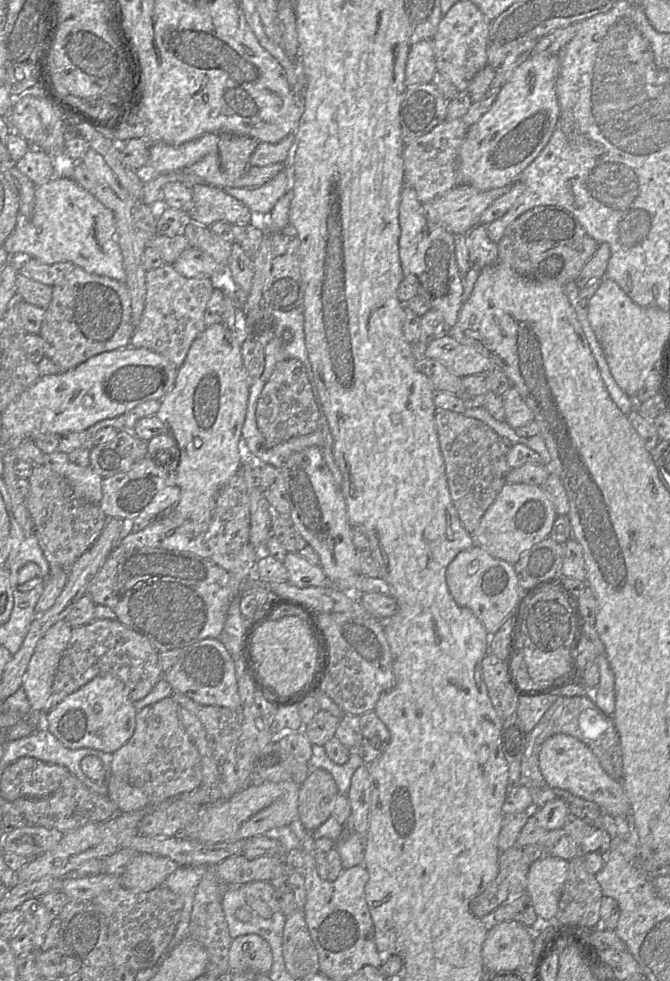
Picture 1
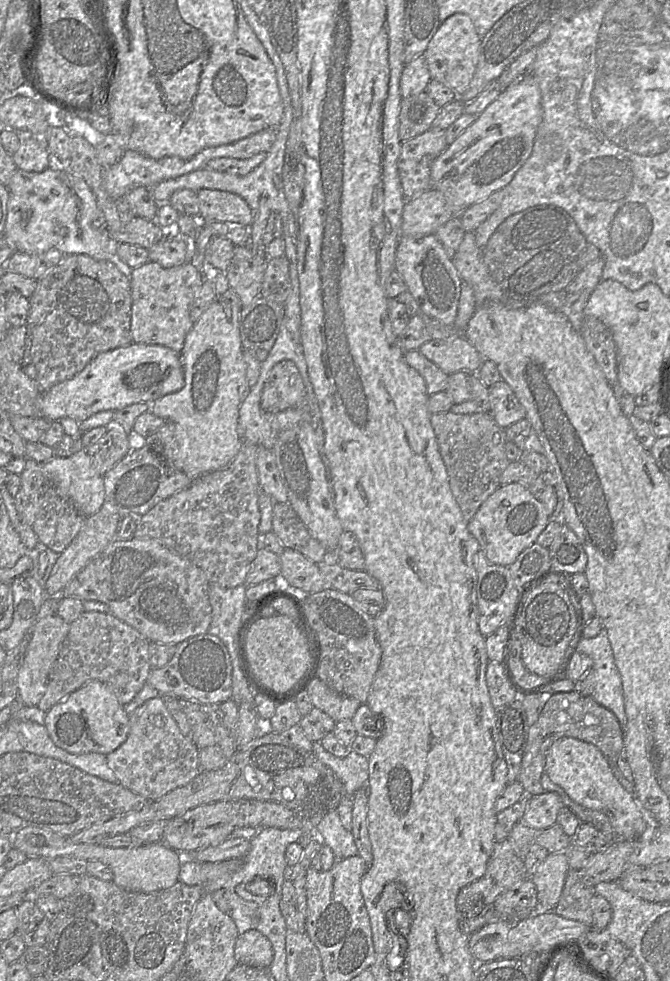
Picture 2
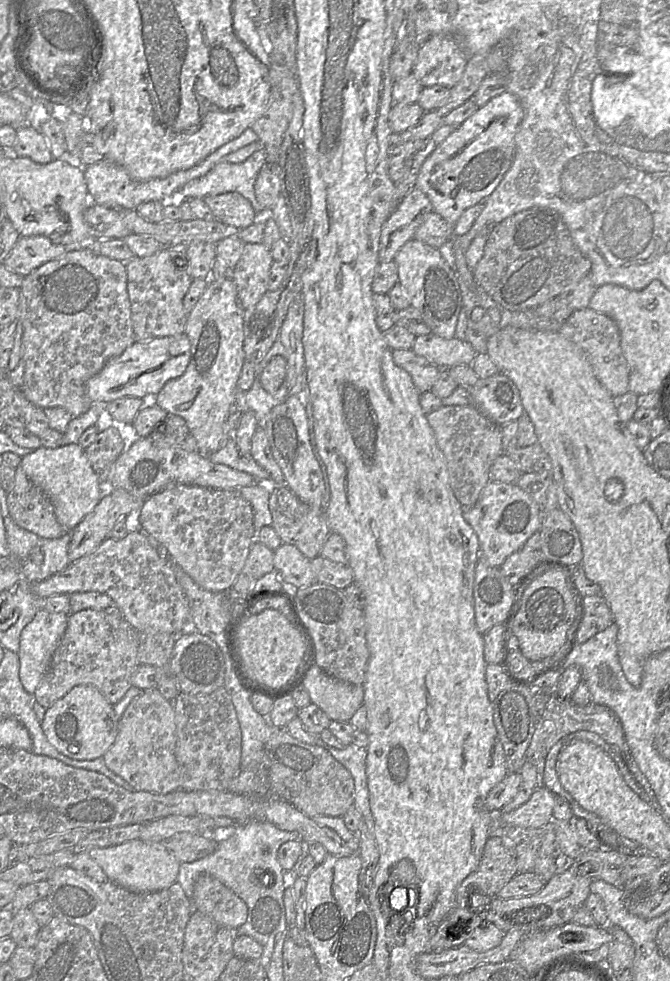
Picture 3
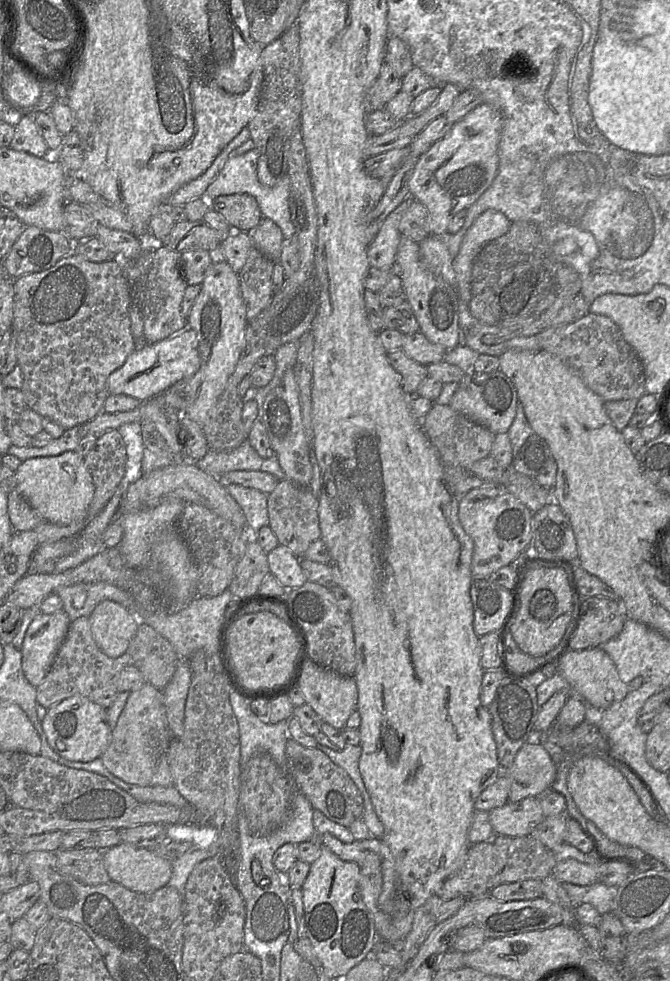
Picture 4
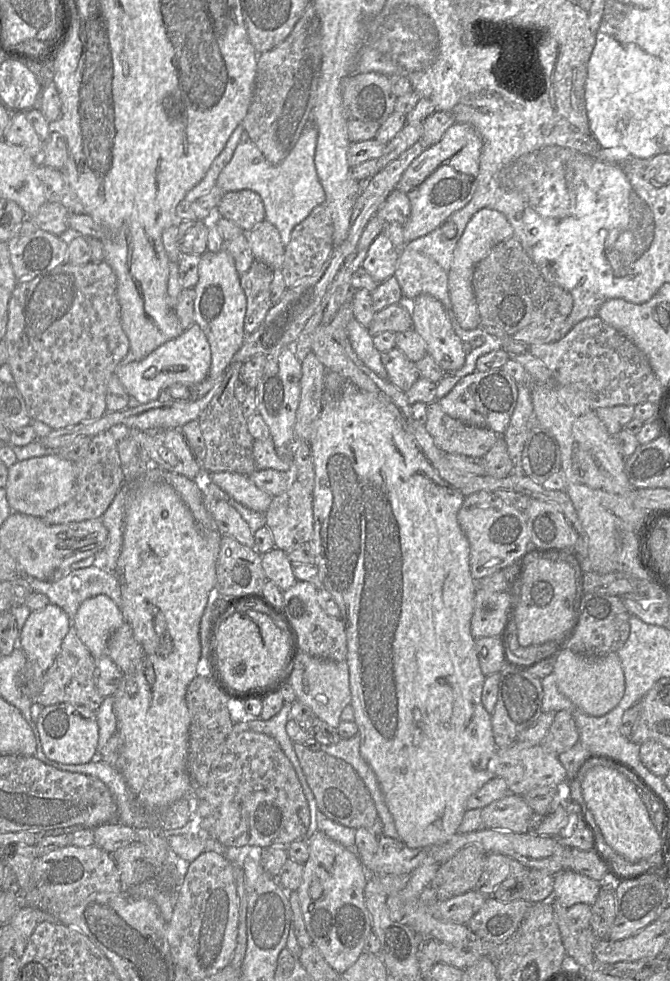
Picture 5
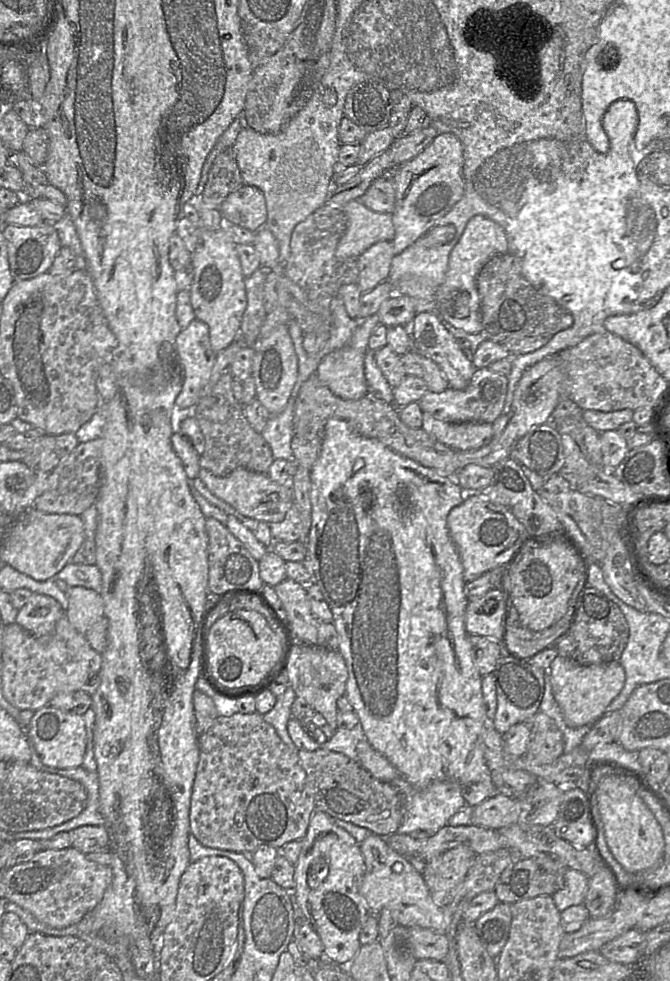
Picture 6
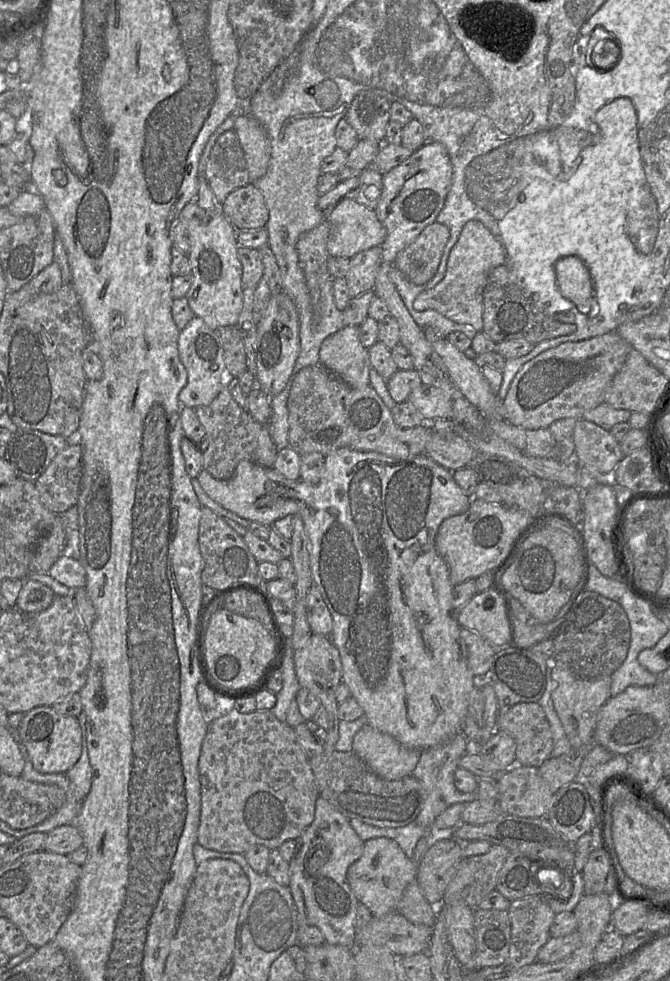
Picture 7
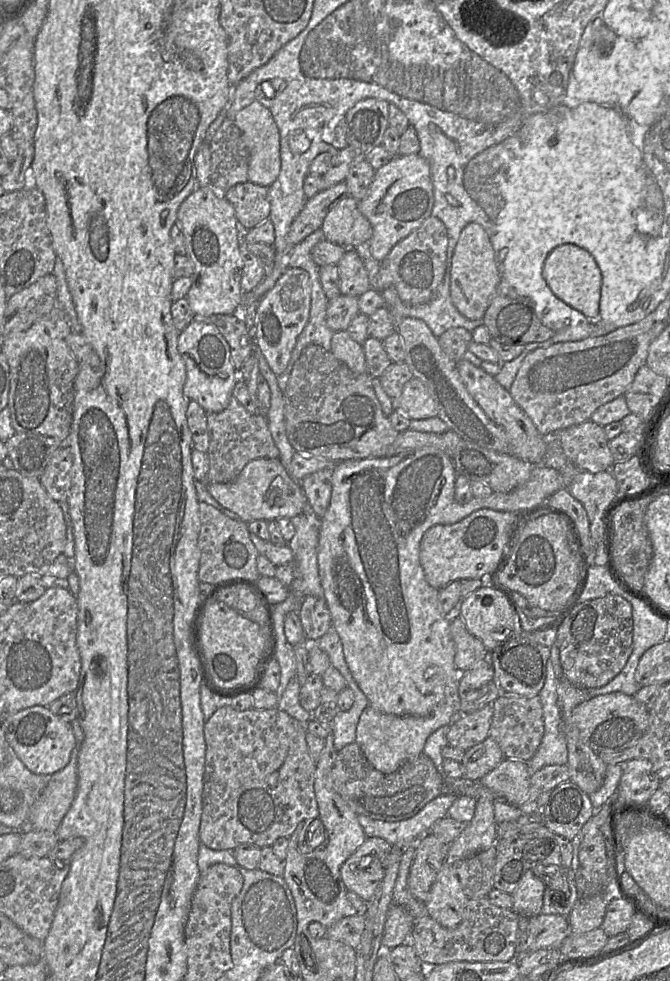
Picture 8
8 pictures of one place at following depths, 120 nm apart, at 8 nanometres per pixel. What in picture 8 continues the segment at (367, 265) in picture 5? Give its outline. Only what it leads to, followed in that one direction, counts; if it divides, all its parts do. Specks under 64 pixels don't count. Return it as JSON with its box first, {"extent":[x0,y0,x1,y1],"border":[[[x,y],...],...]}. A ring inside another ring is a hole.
{"extent":[336,248,370,297],"border":[[[346,248],[336,266],[342,295],[359,297],[370,289],[367,270],[354,248]]]}

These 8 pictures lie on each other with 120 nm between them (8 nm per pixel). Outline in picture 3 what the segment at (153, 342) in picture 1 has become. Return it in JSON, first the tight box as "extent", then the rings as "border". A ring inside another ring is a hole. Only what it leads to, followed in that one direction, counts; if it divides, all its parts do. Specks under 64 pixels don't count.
{"extent":[124,248,194,342],"border":[[[164,248],[148,257],[134,256],[124,263],[135,342],[150,342],[156,338],[183,334],[188,317],[183,300],[194,280],[188,273],[185,249]],[[177,257],[184,260],[182,268],[175,263]]]}

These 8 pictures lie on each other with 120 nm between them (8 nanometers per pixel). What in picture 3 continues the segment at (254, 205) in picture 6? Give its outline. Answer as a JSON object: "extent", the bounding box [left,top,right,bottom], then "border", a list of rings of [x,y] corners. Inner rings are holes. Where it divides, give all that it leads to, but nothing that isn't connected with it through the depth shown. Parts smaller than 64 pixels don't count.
{"extent":[204,192,257,230],"border":[[[239,192],[206,196],[204,202],[216,220],[243,230],[255,222],[257,213],[251,202]]]}

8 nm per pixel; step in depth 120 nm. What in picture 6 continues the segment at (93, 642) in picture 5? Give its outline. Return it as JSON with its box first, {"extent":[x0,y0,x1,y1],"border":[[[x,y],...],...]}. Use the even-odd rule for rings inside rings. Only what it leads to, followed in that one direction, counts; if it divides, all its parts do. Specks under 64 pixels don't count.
{"extent":[65,587,104,634],"border":[[[67,587],[68,608],[65,614],[70,624],[81,634],[85,633],[104,617],[104,602],[101,595],[84,587]]]}

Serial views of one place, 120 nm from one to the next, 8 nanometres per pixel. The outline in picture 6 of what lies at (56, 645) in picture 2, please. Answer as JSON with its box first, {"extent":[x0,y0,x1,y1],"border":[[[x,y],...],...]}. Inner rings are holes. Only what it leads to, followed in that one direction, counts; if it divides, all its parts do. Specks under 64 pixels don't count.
{"extent":[16,593,65,637],"border":[[[32,593],[27,603],[18,610],[16,623],[35,637],[49,636],[55,629],[56,622],[65,614],[60,603],[51,596]]]}

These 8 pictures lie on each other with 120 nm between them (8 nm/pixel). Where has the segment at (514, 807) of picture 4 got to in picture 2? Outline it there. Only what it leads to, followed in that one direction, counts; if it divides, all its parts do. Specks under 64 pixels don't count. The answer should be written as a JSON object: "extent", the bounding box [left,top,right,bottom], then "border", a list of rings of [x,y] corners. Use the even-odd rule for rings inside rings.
{"extent":[521,792,564,829],"border":[[[544,792],[529,801],[521,822],[534,829],[546,829],[557,823],[564,803],[555,792]]]}

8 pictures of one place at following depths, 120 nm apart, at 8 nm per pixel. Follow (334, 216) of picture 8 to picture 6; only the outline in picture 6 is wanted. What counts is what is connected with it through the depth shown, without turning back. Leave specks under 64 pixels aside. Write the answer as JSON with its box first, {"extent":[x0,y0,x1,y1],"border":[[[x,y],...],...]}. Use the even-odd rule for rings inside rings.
{"extent":[335,200,395,261],"border":[[[352,200],[343,207],[347,228],[335,251],[339,261],[357,259],[377,242],[392,241],[395,228],[392,214],[368,209],[360,200]]]}

